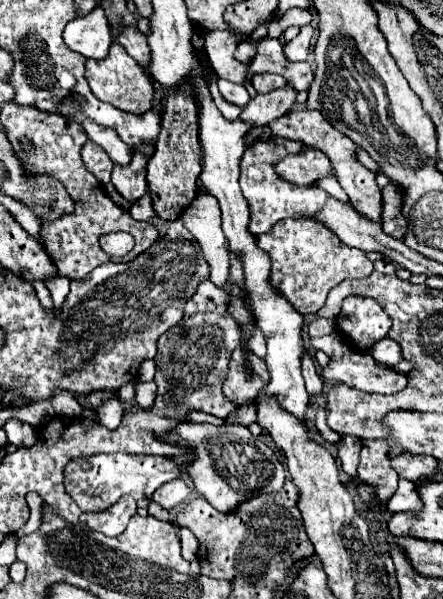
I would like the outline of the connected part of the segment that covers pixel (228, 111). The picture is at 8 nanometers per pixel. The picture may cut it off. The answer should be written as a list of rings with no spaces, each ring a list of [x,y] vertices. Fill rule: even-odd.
[[[210,75],[210,85],[208,85],[210,95],[212,95],[212,99],[214,99],[214,103],[216,103],[218,111],[220,111],[220,113],[222,113],[222,115],[224,115],[228,121],[236,121],[242,109],[240,109],[240,107],[234,107],[234,105],[230,105],[230,103],[226,103],[226,101],[222,99],[222,95],[218,93],[216,81],[218,81],[218,77],[216,77],[216,75]]]

